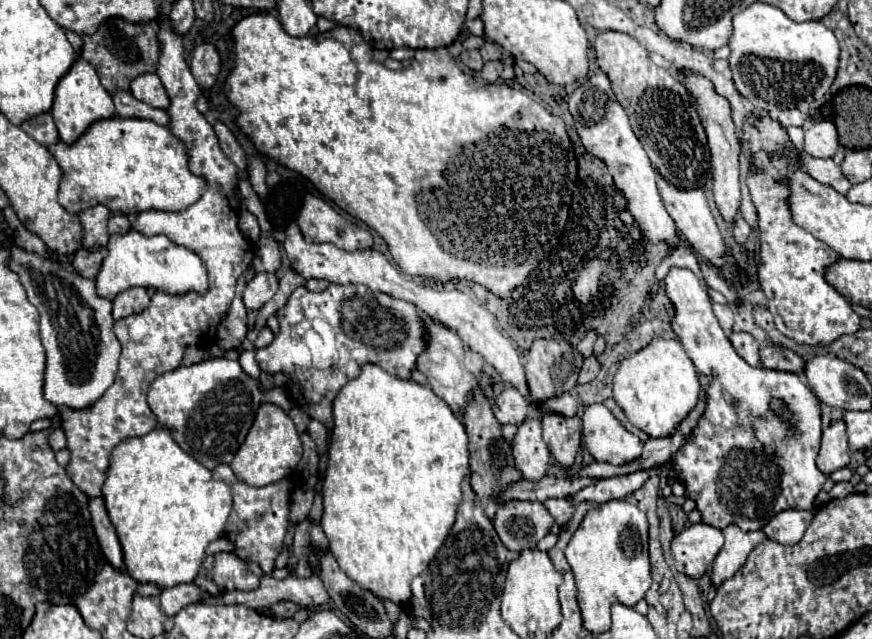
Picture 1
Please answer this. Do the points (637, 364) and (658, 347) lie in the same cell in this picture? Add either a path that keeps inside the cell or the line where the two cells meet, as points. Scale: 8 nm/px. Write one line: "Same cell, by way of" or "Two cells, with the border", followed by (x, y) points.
Same cell, by way of (653, 365)

